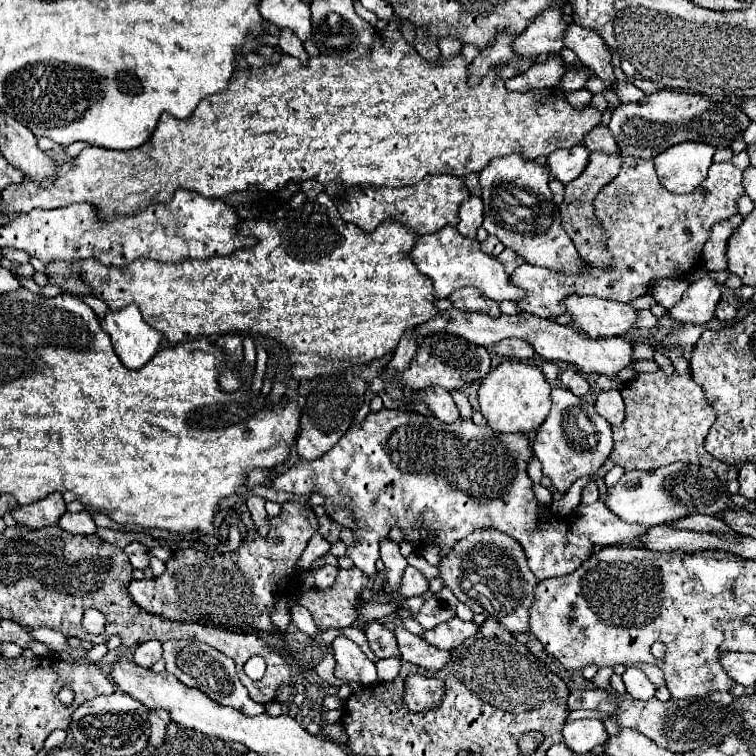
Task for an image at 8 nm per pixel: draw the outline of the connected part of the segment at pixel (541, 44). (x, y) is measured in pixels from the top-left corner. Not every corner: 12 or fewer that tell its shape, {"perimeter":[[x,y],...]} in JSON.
{"perimeter":[[545,10],[515,38],[515,56],[563,48],[563,10]]}

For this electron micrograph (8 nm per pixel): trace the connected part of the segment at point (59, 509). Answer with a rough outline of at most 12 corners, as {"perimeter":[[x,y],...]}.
{"perimeter":[[59,492],[29,506],[11,516],[31,530],[57,524],[65,514]]}

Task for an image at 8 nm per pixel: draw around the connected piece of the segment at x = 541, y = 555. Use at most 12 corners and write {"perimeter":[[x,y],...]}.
{"perimeter":[[381,408],[247,486],[325,496],[377,572],[393,526],[443,556],[519,540],[545,580],[591,556],[541,520],[523,434]]}

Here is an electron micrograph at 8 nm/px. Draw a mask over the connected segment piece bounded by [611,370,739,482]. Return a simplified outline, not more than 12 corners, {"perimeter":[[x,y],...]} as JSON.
{"perimeter":[[639,374],[621,390],[611,460],[625,470],[699,464],[715,412],[691,376]]}

